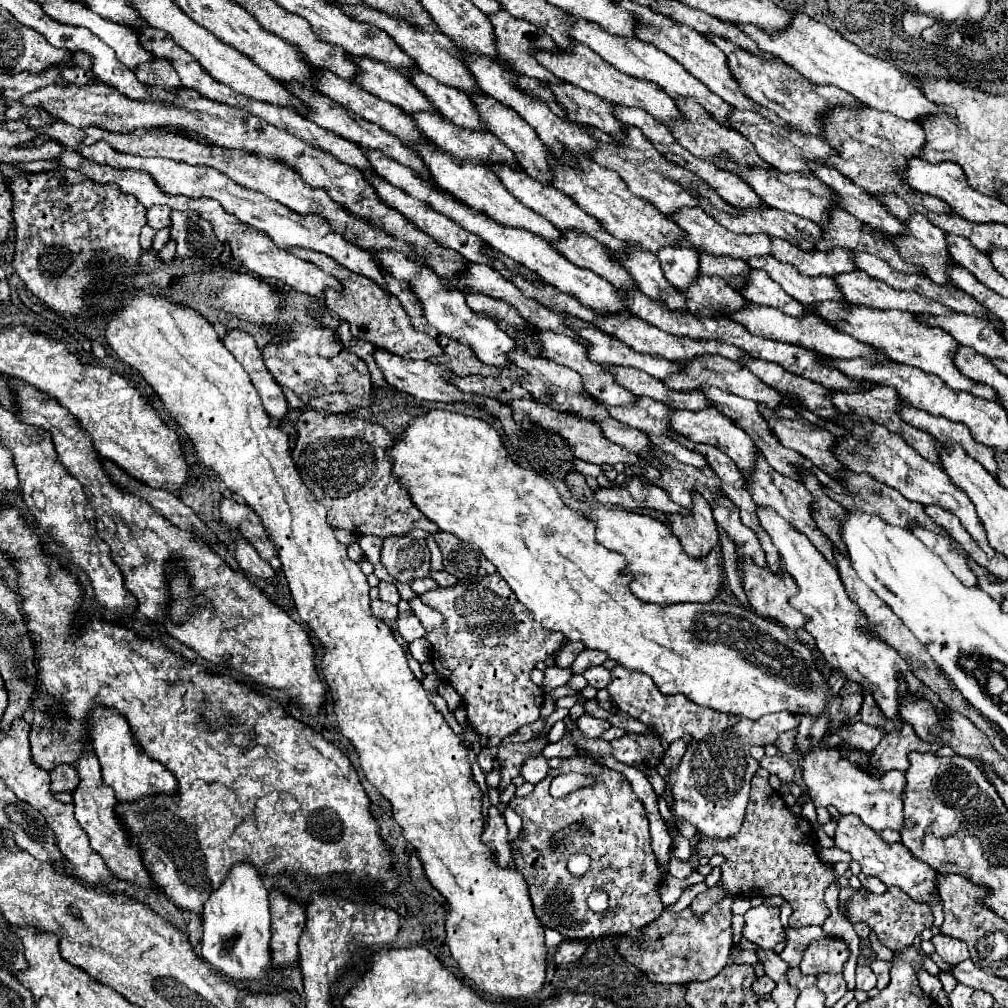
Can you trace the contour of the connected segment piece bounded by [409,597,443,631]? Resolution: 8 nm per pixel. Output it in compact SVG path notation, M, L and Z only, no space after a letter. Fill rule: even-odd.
M419 597L409 599L409 605L411 605L411 609L413 609L415 617L419 617L419 621L423 623L423 627L425 627L427 631L431 631L431 629L435 629L435 627L441 627L441 625L443 625L443 615L441 615L441 613L437 613L435 609L431 609L431 607L423 605Z

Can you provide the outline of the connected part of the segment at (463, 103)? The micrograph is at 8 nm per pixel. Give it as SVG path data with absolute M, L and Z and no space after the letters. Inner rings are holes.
M415 71L415 75L405 75L405 77L411 81L411 85L419 87L419 91L423 91L423 95L427 95L427 99L431 99L431 103L439 107L439 113L451 123L475 131L487 131L487 127L477 119L479 115L471 99L463 95L463 91L447 87L423 71Z

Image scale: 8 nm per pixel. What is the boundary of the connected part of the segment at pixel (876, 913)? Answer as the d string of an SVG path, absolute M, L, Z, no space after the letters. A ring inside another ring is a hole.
M889 887L883 895L856 891L854 897L846 903L845 914L851 923L865 922L869 929L877 935L881 945L889 949L905 949L913 945L915 935L919 935L923 929L933 927L933 913L927 903L915 903L905 891L899 891L899 887ZM899 893L899 903L889 895Z

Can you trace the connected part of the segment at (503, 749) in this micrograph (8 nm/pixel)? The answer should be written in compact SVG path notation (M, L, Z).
M543 737L541 741L527 741L527 743L507 743L501 745L497 751L497 757L501 761L501 783L499 783L499 791L505 789L511 779L515 775L519 775L519 769L523 765L525 759L535 757L543 747L547 745L547 737Z

